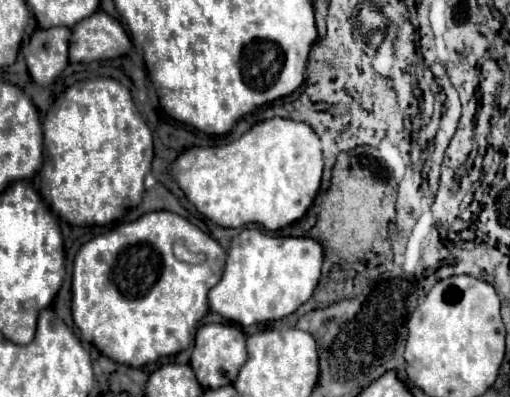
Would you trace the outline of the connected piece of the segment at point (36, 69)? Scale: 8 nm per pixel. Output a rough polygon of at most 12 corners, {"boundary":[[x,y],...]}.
{"boundary":[[39,28],[27,68],[45,86],[65,70],[69,28]]}

